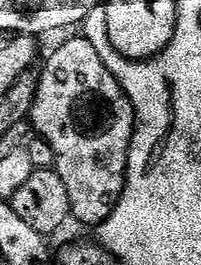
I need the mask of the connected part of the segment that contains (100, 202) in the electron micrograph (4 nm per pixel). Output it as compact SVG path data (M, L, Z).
M83 36L64 42L48 58L44 70L39 71L38 96L34 100L31 123L35 133L44 138L56 153L55 170L70 192L72 218L84 226L98 228L114 212L120 202L124 185L128 179L128 153L132 133L136 127L136 113L126 92L114 80L110 68L102 62L102 56Z

